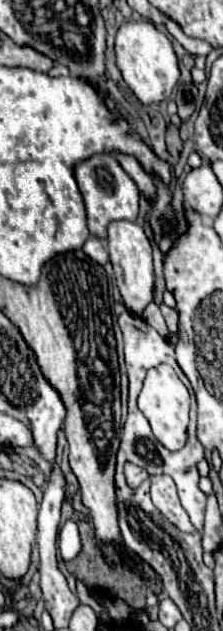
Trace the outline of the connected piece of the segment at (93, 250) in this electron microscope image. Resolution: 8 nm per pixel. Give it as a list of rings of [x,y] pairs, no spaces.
[[[90,236],[82,248],[94,262],[98,264],[108,264],[108,252],[106,252],[106,246],[102,244],[102,240],[98,236]]]

